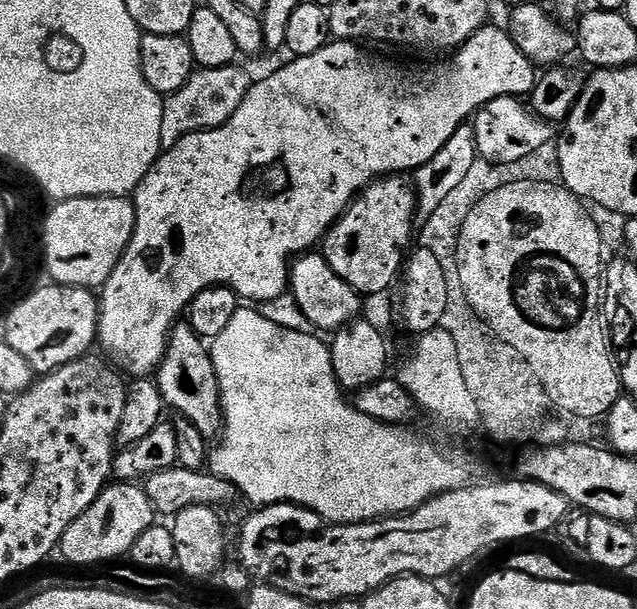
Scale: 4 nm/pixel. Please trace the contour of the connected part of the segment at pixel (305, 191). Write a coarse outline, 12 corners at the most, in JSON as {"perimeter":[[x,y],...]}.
{"perimeter":[[495,24],[445,62],[329,41],[164,150],[98,294],[98,346],[160,369],[211,286],[297,256],[490,100]]}

